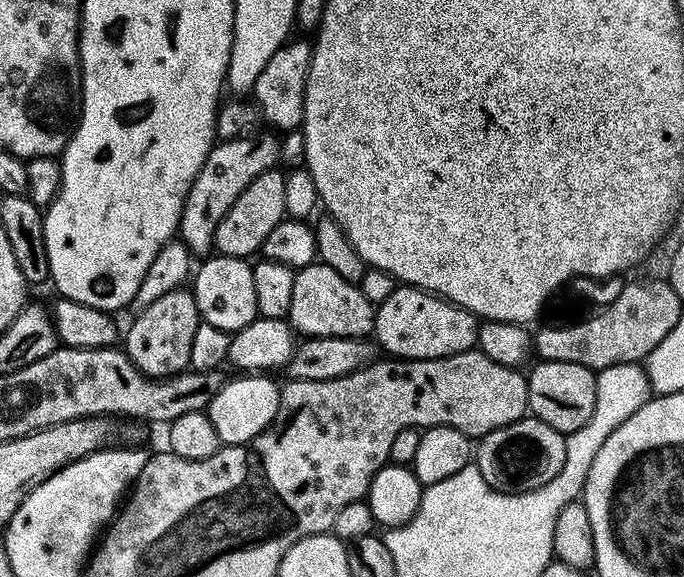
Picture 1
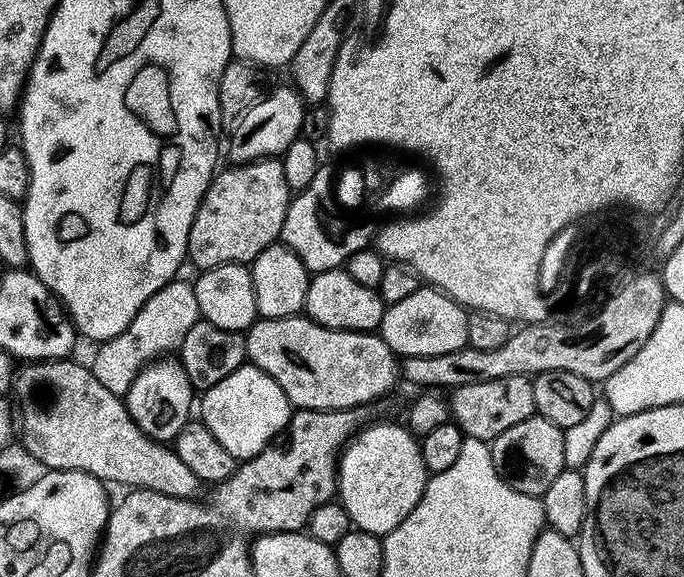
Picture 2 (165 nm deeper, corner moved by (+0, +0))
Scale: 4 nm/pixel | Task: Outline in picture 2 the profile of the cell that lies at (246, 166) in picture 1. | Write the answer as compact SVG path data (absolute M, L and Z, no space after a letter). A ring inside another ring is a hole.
M285 82L281 88L269 91L258 102L258 106L250 106L250 110L246 110L246 114L238 121L236 127L231 129L229 140L226 140L226 156L232 164L249 164L255 160L267 160L269 158L283 157L285 150L295 140L301 139L303 130L303 116L306 111L304 99L301 98L300 92L291 83Z

